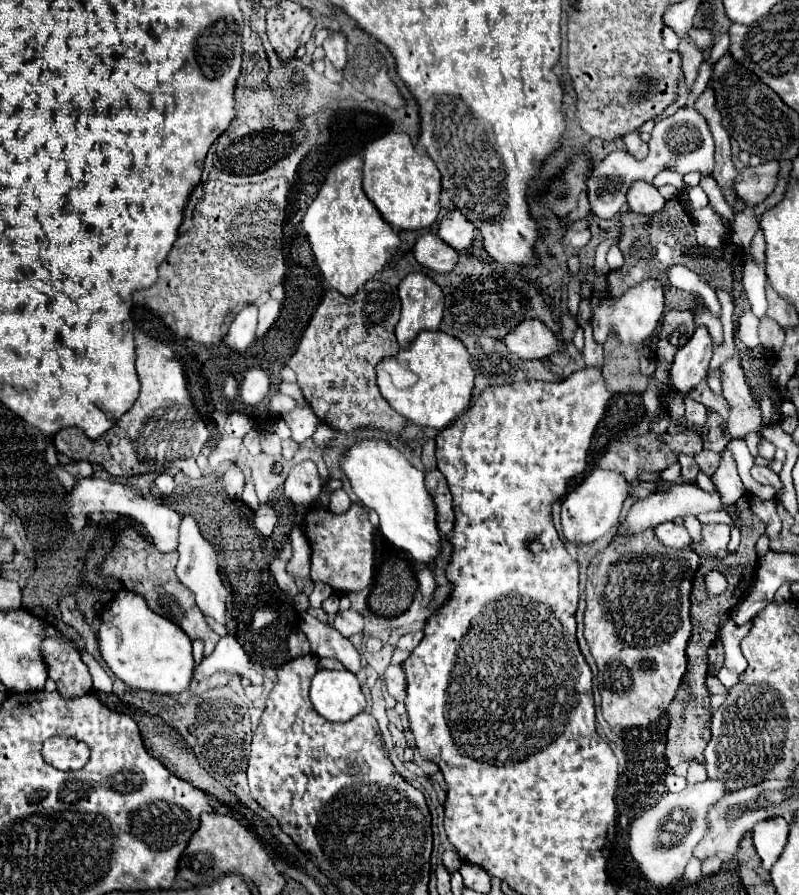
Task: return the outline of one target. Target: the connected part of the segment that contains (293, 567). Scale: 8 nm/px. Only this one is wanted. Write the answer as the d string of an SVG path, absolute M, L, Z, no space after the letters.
M298 527L292 529L290 541L292 541L292 557L288 561L286 571L294 579L308 579L310 577L310 547L308 547L308 541Z

